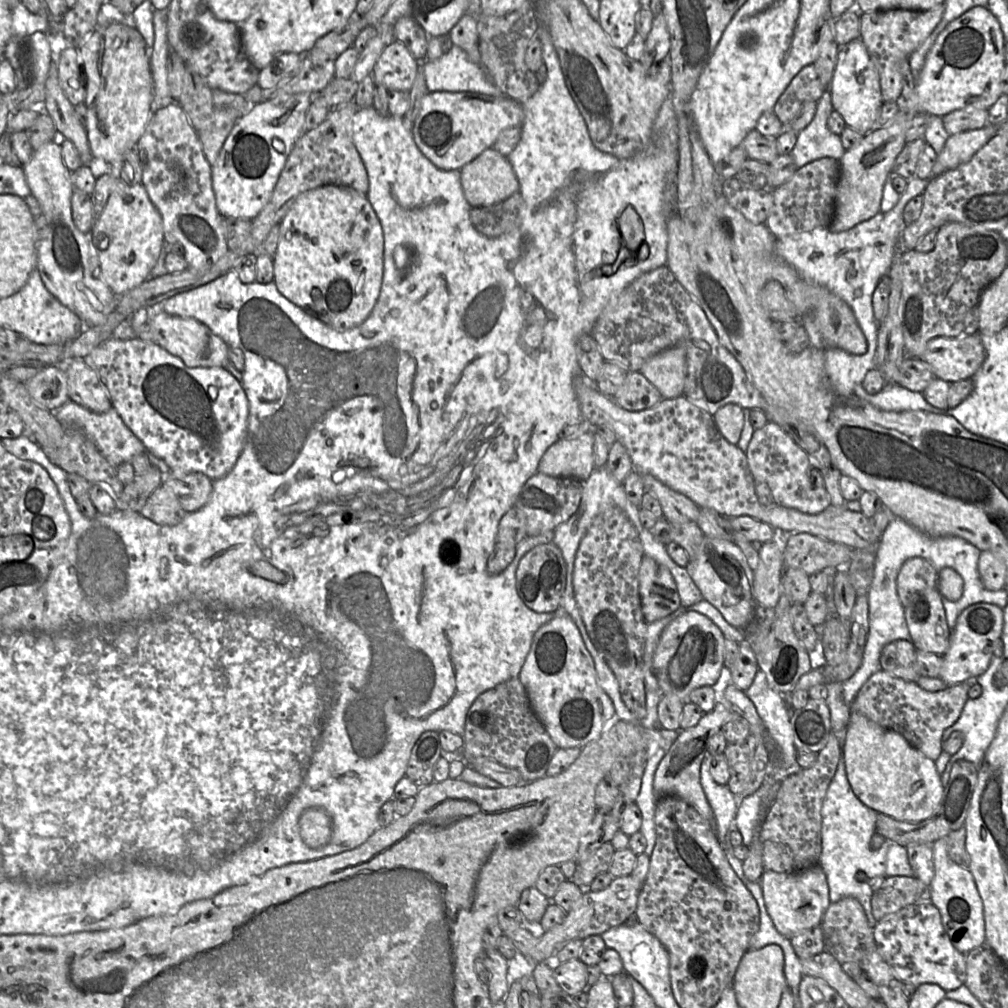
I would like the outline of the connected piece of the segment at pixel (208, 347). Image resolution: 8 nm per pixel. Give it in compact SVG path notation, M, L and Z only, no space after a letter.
M155 310L149 320L153 342L168 353L180 358L188 367L223 367L228 359L229 346L206 325L194 318L183 318Z

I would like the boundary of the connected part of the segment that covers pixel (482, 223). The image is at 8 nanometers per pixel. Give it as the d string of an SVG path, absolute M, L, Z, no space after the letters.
M519 192L491 206L471 207L469 212L474 228L489 238L516 230L521 224L523 215L524 202Z

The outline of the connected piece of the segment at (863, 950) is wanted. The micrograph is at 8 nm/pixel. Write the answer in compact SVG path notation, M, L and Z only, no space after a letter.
M845 897L828 906L821 922L824 935L824 948L840 965L846 962L860 964L863 958L877 949L874 929L869 925L865 911L860 902L853 897Z

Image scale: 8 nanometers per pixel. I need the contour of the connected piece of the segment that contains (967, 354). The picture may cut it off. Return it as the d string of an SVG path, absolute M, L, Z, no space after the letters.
M980 334L960 338L931 339L919 359L927 363L935 378L948 383L971 379L985 360Z

